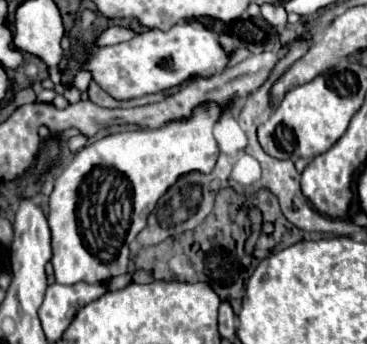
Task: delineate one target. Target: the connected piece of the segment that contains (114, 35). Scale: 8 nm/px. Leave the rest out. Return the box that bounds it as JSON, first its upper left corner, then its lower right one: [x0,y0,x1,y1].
[97,26,137,46]

